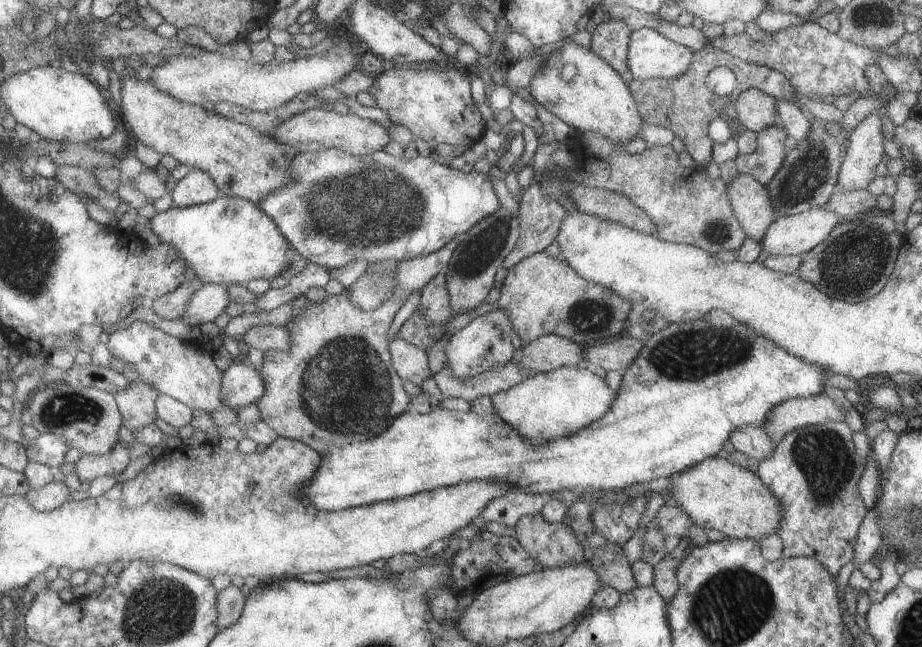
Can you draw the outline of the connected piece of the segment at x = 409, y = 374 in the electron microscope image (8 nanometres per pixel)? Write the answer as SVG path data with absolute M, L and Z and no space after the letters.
M398 334L388 344L388 352L391 366L401 380L419 387L423 380L430 378L427 356L417 347L403 342Z

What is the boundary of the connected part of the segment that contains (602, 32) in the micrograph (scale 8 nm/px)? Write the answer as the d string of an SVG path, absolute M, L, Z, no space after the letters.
M611 17L595 26L591 32L589 45L591 52L601 60L605 60L605 63L609 64L626 84L632 81L629 68L625 64L625 52L631 32L631 28L623 20Z

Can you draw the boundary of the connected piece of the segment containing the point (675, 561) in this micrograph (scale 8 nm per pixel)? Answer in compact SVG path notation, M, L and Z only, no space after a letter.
M684 535L672 552L666 553L665 557L653 566L653 588L657 594L665 601L671 600L677 594L677 576L675 572L683 556L691 550L693 546L688 536Z

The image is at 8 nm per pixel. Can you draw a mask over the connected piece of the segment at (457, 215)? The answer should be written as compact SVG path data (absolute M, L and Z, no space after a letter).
M337 148L295 154L289 180L259 202L307 263L328 270L362 258L369 264L427 256L499 206L487 175L479 172L464 174L433 156L406 160L383 150L352 156Z

